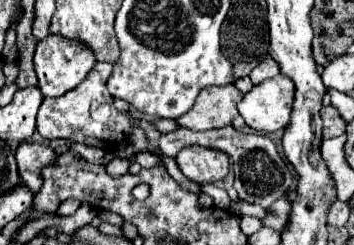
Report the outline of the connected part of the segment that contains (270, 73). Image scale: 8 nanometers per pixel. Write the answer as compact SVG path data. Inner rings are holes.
M268 55L266 59L262 59L262 63L250 73L250 79L252 79L252 83L254 85L258 85L258 83L262 83L264 79L270 79L270 77L276 77L280 71L278 71L278 63L274 63L272 61L272 57Z

